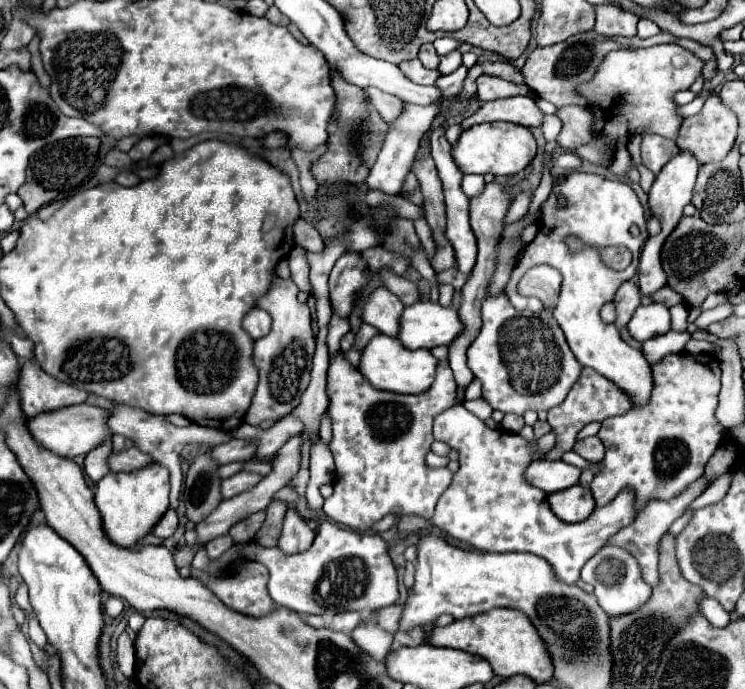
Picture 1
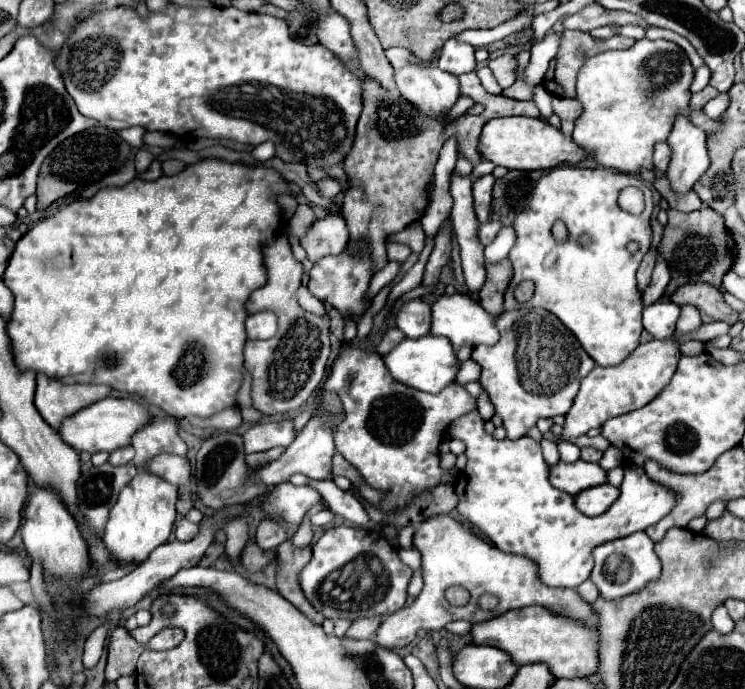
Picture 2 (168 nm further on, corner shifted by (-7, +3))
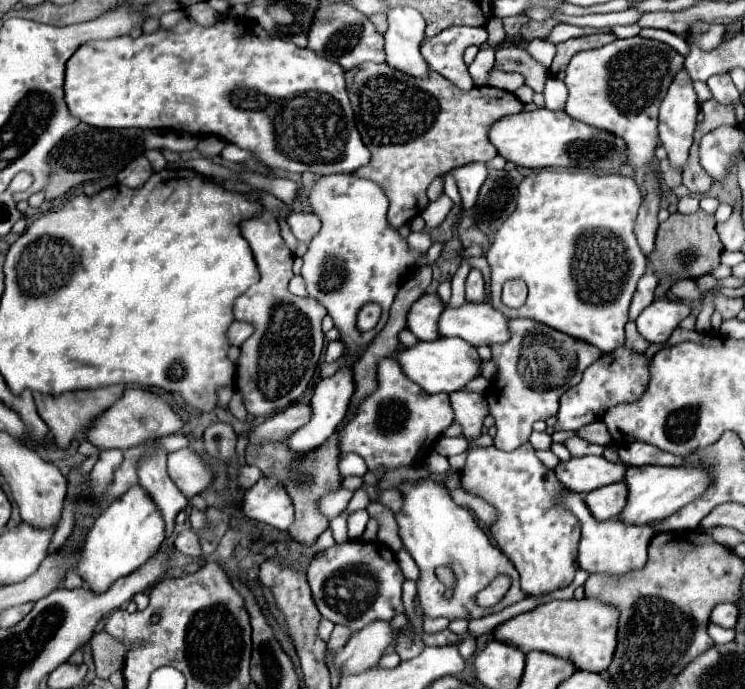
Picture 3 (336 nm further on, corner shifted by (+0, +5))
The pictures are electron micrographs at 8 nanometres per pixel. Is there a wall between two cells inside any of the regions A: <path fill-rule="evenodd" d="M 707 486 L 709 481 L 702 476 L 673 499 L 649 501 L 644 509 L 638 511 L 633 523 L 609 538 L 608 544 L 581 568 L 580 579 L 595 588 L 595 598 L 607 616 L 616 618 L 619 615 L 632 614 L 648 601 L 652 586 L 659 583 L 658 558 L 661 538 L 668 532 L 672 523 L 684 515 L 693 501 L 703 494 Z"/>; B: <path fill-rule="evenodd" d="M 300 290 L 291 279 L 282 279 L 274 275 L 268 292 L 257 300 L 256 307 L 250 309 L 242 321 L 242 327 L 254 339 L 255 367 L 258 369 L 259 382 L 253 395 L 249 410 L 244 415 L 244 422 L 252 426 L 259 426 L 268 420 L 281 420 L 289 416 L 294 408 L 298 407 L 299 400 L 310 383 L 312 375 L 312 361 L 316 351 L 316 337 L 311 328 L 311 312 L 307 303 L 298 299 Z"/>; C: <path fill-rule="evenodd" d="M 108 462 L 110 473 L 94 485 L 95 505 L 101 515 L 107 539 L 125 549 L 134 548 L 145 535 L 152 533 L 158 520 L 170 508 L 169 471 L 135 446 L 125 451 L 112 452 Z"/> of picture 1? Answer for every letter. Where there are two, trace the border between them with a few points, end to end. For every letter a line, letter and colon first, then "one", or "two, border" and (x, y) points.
A: two, border (608, 544), (624, 548), (636, 560), (641, 577), (651, 586)
B: two, border (256, 307), (259, 306), (271, 317), (271, 326), (266, 334), (254, 340)
C: two, border (154, 462), (129, 472), (110, 472)

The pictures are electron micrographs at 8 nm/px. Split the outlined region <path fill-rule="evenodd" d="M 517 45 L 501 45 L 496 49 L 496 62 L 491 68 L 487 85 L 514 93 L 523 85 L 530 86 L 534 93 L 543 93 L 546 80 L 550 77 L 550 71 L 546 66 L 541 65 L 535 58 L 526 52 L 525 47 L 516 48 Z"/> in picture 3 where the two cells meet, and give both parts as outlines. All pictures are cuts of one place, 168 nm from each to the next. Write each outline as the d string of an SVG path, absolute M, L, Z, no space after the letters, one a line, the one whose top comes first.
M501 45L496 49L494 67L505 72L515 72L525 78L525 85L530 86L534 93L543 93L550 71L526 52L525 47L517 45Z
M494 67L489 72L487 85L514 93L525 85L525 78L518 73L505 72Z

